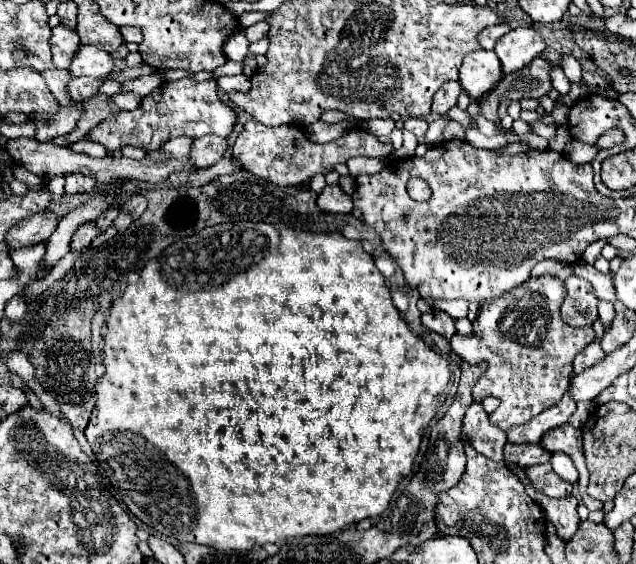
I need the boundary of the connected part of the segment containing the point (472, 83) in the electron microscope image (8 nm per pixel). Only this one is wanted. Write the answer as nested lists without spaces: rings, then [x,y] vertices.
[[[479,49],[465,55],[459,70],[459,82],[472,99],[488,93],[502,77],[502,67],[494,51]]]

